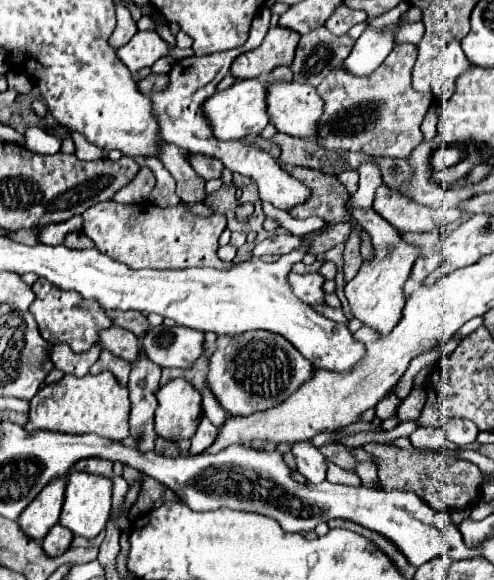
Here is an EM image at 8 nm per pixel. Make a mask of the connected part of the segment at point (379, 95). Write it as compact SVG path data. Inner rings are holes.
M399 44L369 76L359 78L341 68L333 70L319 84L319 92L325 102L325 114L319 124L321 146L327 150L363 152L375 158L409 158L411 150L423 140L419 126L433 102L431 94L419 94L411 86L415 60L417 48L413 44Z

